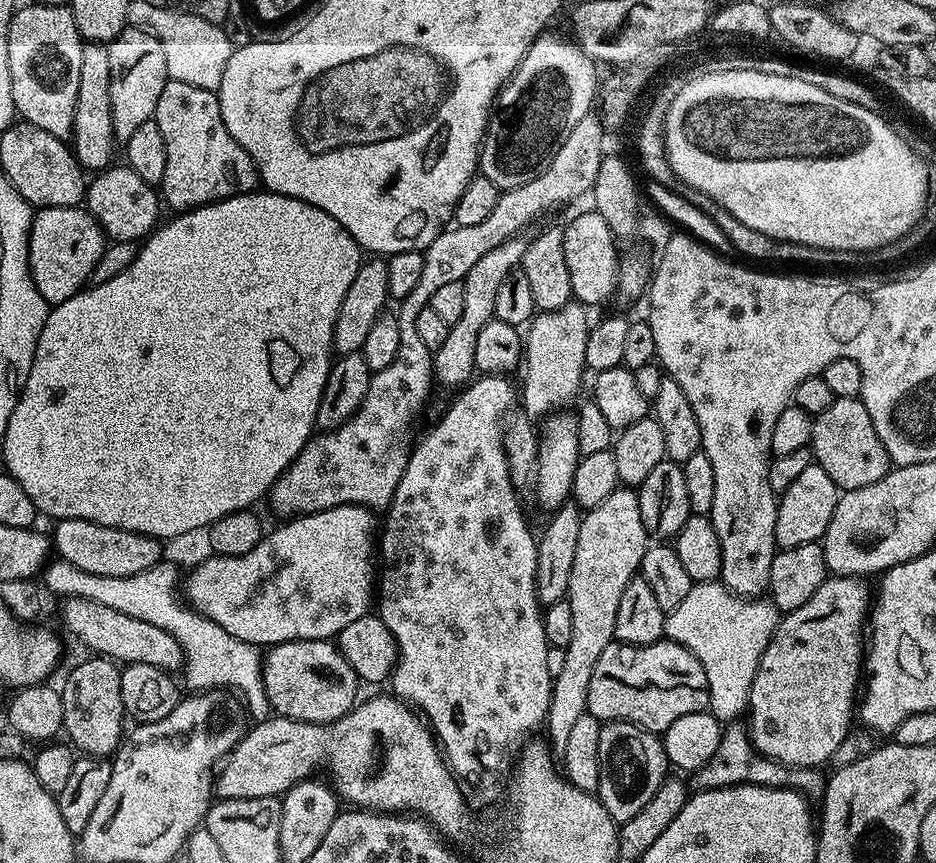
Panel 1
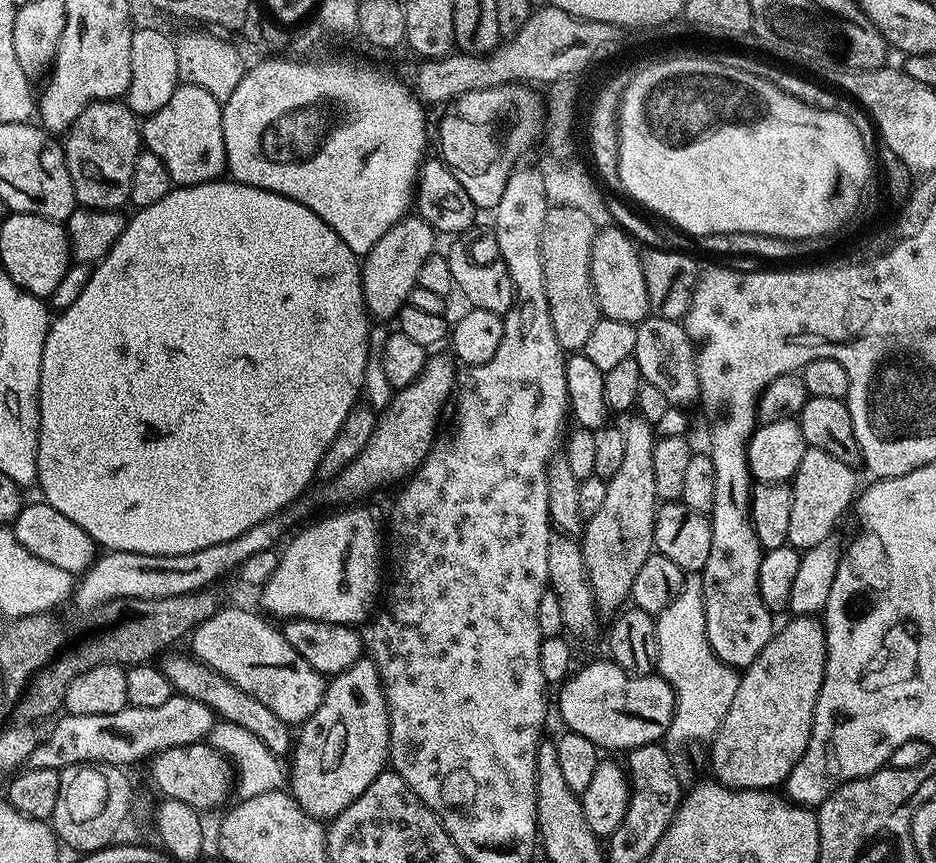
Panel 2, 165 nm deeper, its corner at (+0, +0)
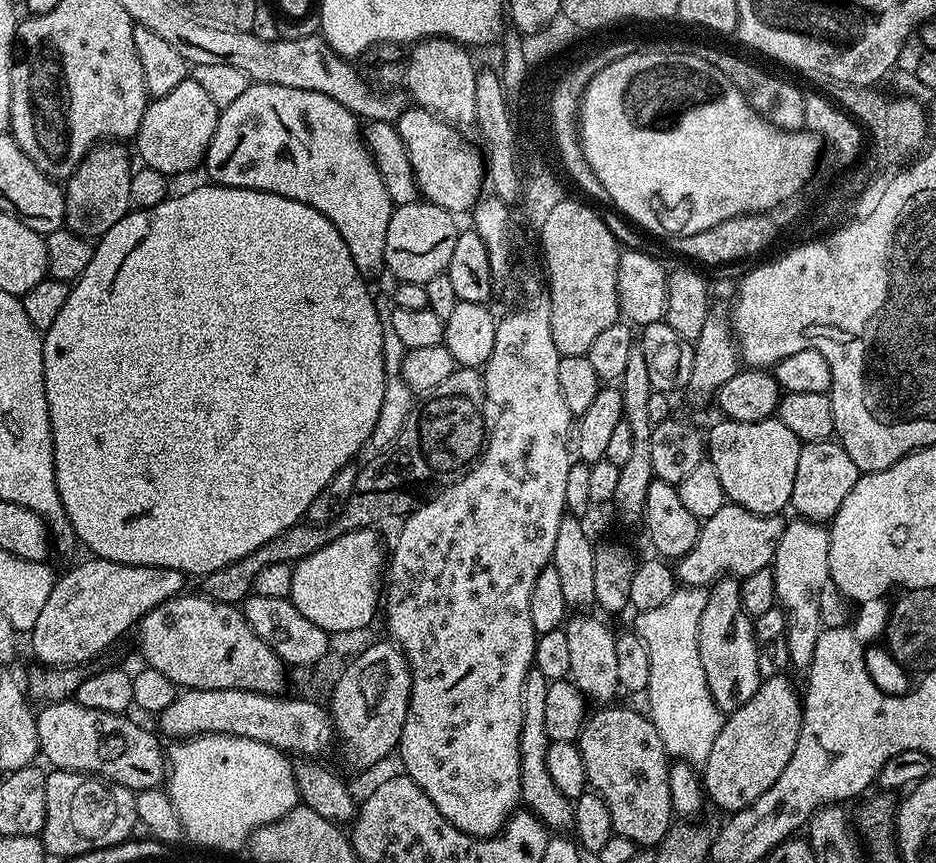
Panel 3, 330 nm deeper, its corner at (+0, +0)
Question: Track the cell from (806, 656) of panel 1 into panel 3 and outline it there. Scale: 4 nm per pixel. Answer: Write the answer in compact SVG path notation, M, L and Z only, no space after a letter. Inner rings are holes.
M772 676L769 680L768 677L761 679L760 688L754 694L754 698L750 698L746 706L727 713L718 738L714 738L710 758L702 766L703 791L707 799L712 799L718 807L725 808L725 813L731 814L762 798L762 794L766 794L766 790L770 790L770 786L778 782L778 774L786 770L786 762L790 762L794 746L798 746L803 713L801 693L798 688L796 692L795 686L786 677Z

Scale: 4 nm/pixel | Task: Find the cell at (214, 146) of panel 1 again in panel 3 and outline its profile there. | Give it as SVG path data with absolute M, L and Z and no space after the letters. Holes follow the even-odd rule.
M191 78L174 86L170 94L155 97L142 114L142 122L134 137L138 160L140 155L139 163L169 178L175 178L179 172L188 172L191 168L199 169L210 146L210 138L214 138L220 113L214 98L210 98L210 94L206 94L206 90L202 90L202 86Z

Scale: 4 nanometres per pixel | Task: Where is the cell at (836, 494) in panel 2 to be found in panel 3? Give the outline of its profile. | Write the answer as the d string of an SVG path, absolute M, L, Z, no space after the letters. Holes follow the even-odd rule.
M835 439L810 440L800 445L798 470L794 473L791 511L797 517L817 522L831 521L846 499L846 494L854 490L854 482L860 480L862 473L854 466L854 458Z

